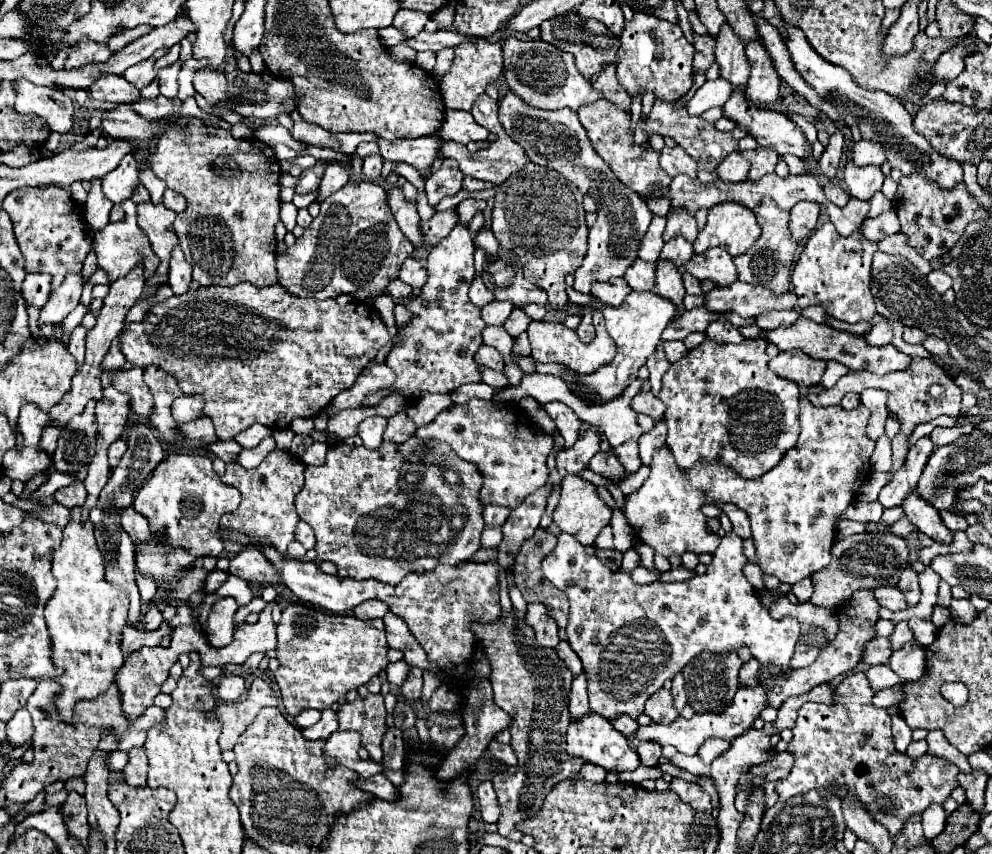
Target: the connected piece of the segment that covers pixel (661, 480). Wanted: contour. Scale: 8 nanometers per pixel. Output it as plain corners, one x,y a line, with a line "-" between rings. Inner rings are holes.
802,396
802,432
796,446
772,470
754,480
746,480
730,468
704,462
682,470
672,452
662,446
654,452
650,478
636,494
626,496
624,516
640,542
666,558
672,554
682,556
690,550
694,554
713,554
721,538
708,532
706,516
700,508
714,500
734,504
754,520
754,544
766,544
760,548
760,568
774,574
780,582
796,584
830,564
836,518
856,500
858,488
868,476
870,456
876,448
876,442
866,434
868,416
870,410
862,404
854,410
844,410
840,404
818,408
-
770,544
776,544
776,548
768,548

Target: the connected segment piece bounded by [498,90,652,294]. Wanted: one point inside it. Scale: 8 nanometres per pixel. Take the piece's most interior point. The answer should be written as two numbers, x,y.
556,139

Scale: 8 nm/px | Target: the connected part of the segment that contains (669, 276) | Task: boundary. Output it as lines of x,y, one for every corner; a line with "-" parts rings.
658,260
656,264
656,292
668,300
672,300
678,308
678,314
684,312
682,300
686,296
682,284
682,270
676,268
668,260

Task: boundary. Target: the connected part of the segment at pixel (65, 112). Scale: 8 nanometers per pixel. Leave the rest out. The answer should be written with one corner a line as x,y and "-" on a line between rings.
18,80
16,110
20,114
42,116
50,130
66,134
74,126
74,102
60,90
46,86
34,86
28,80

